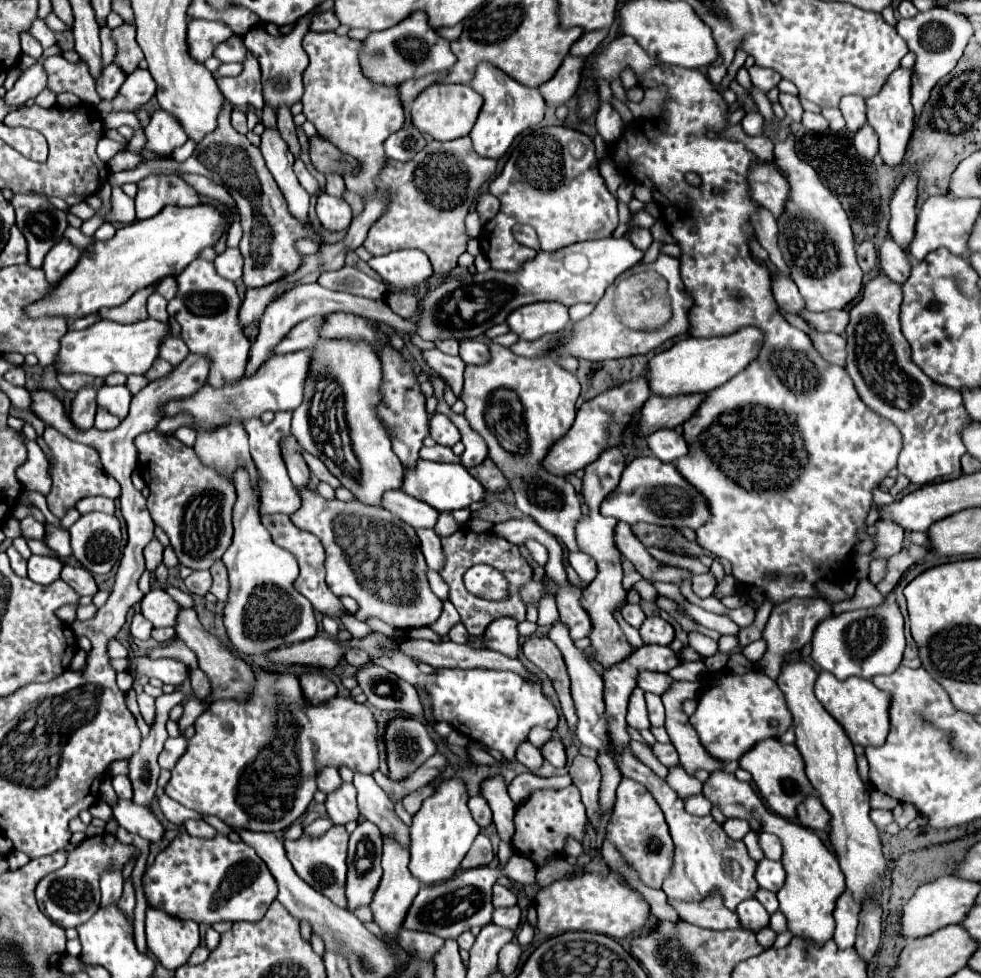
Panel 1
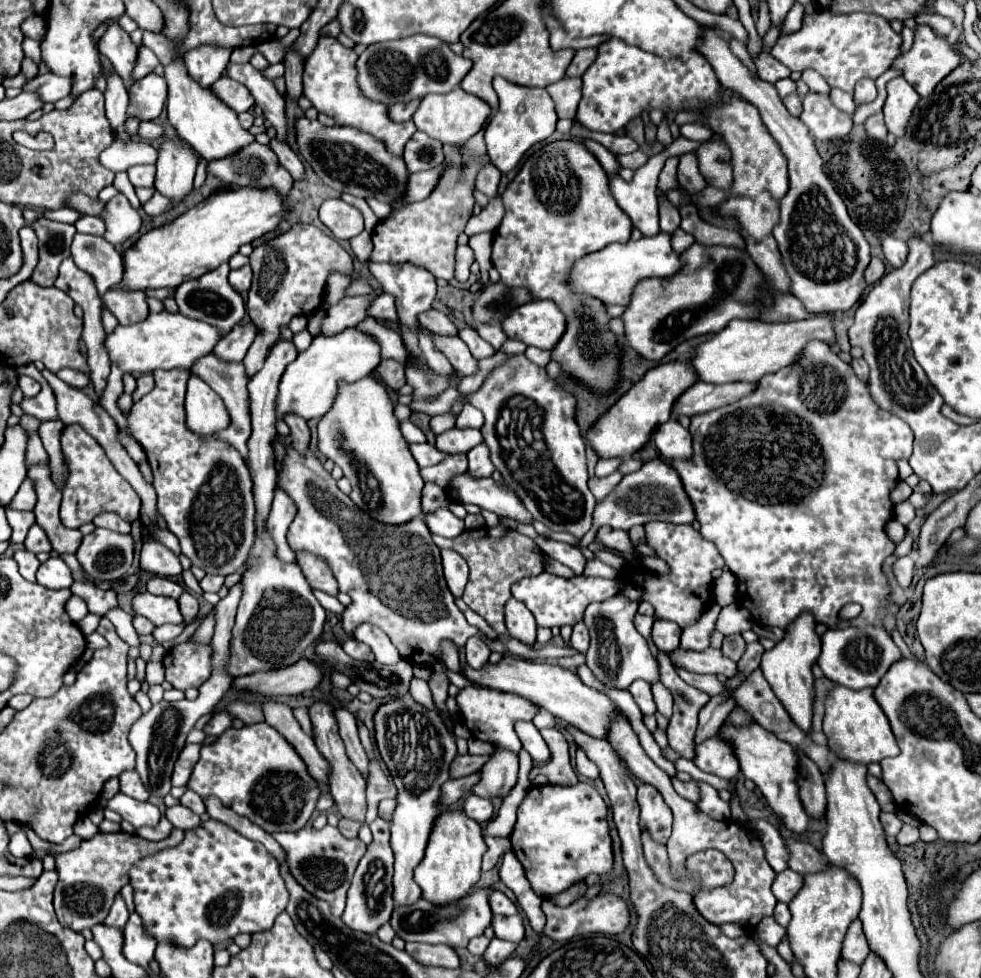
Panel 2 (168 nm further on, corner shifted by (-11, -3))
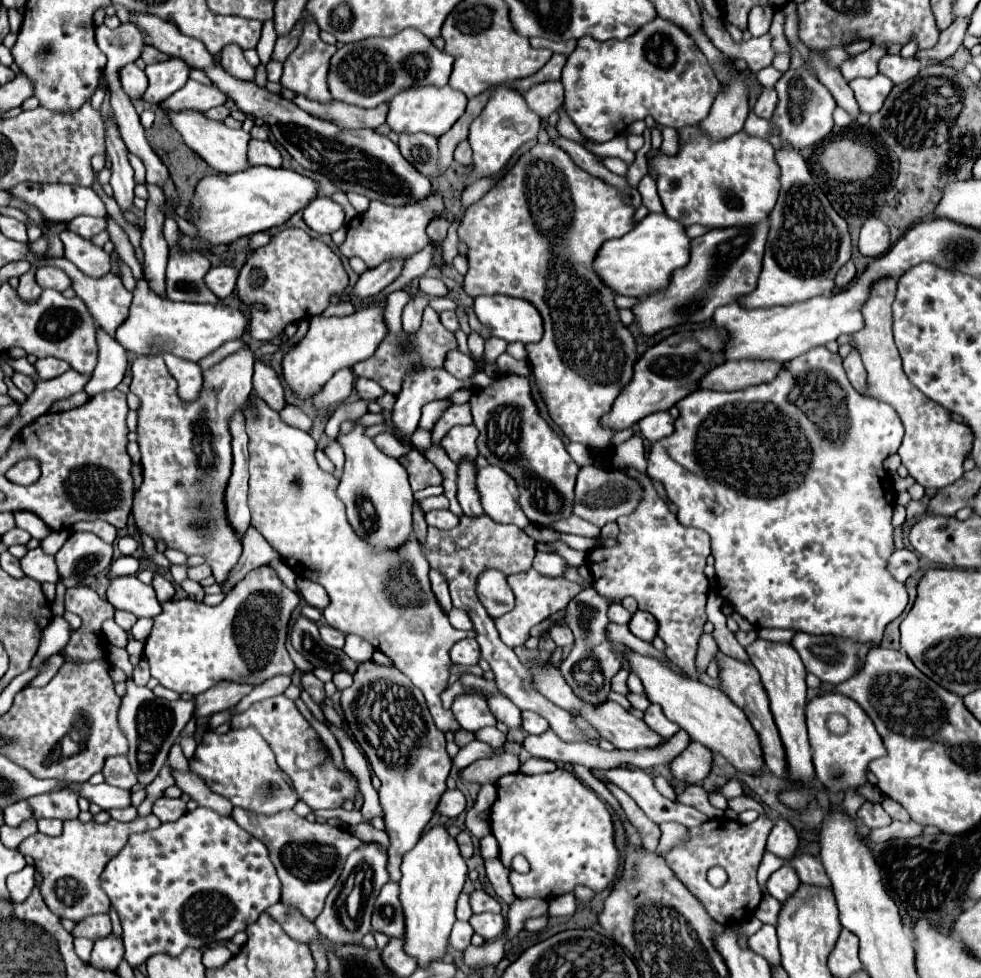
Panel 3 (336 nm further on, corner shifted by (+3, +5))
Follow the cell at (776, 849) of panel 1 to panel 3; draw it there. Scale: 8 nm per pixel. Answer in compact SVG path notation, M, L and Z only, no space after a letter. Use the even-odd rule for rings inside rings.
M796 855L792 861L790 861L792 867L796 867L796 873L800 877L802 883L806 885L816 885L816 887L832 887L830 885L830 879L824 871L824 865L820 863L820 859L812 857L812 855Z

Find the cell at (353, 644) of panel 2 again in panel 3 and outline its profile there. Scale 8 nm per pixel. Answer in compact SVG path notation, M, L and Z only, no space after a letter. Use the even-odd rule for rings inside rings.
M320 627L320 637L324 639L324 643L326 645L330 645L330 647L344 647L344 633L340 633L340 631L336 631L334 627Z

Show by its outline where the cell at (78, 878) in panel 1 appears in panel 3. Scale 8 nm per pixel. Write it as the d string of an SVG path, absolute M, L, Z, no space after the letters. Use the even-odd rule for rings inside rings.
M156 815L136 817L130 823L120 823L110 819L104 825L96 821L82 823L78 819L72 819L72 821L64 821L62 835L48 837L44 833L34 833L18 847L18 851L34 859L34 867L42 875L42 883L38 885L40 895L48 905L48 909L56 917L72 919L74 923L78 923L88 915L110 911L110 901L106 893L100 889L100 873L104 871L106 863L126 845L130 833L142 833L156 827L160 827L160 819Z

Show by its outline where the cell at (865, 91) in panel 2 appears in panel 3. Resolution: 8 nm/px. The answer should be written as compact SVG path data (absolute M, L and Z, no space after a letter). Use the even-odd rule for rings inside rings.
M870 47L864 53L858 53L854 57L848 57L842 63L842 75L846 81L856 77L872 77L878 73L878 61L886 55L886 47Z

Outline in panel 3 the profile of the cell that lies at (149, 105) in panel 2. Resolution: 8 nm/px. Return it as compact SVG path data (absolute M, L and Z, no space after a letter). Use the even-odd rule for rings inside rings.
M134 63L130 65L124 65L120 69L120 83L122 83L122 89L128 97L132 99L140 99L148 87L148 79L146 79L146 73L142 69L138 69Z

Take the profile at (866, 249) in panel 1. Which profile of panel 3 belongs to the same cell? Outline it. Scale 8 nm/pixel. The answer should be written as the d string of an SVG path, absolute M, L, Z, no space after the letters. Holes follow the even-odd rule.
M850 261L848 265L844 265L838 273L836 273L836 287L846 287L846 285L850 285L852 281L854 281L854 277L856 277L856 267L854 267L854 263Z

